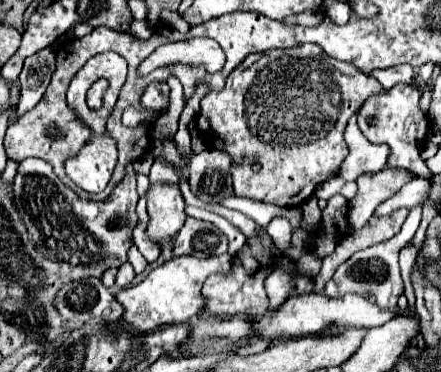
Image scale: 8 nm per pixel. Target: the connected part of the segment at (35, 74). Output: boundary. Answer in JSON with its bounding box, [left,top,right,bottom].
[16,47,56,117]

